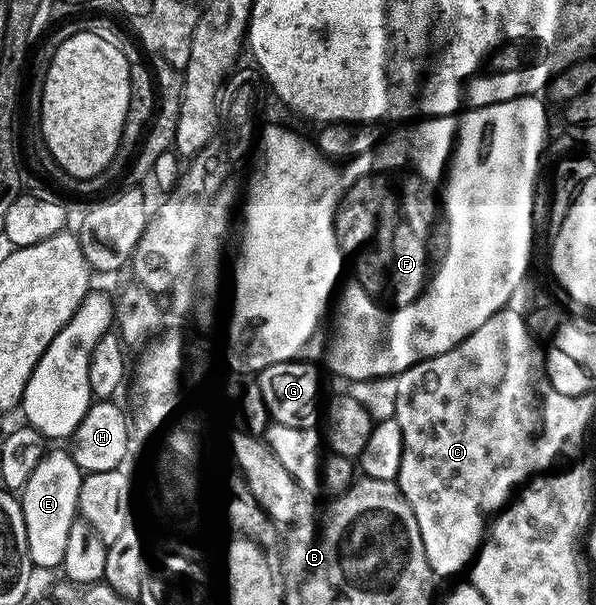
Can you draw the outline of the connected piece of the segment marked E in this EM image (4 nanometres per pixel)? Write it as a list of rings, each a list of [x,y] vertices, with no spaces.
[[[48,450],[41,457],[41,461],[37,461],[37,467],[25,481],[21,502],[27,538],[27,555],[31,559],[32,568],[62,568],[65,540],[69,537],[69,525],[77,521],[79,489],[83,476],[84,472],[80,471],[79,466],[66,450]]]

